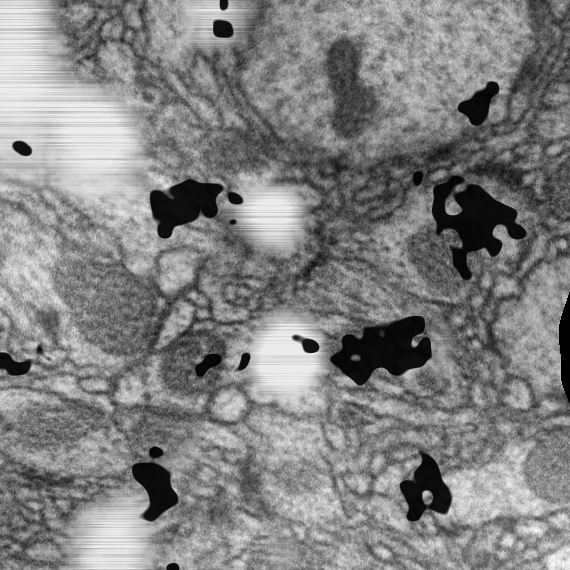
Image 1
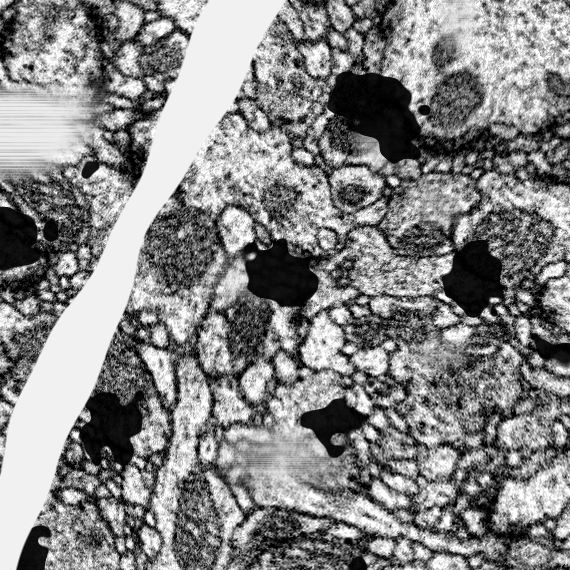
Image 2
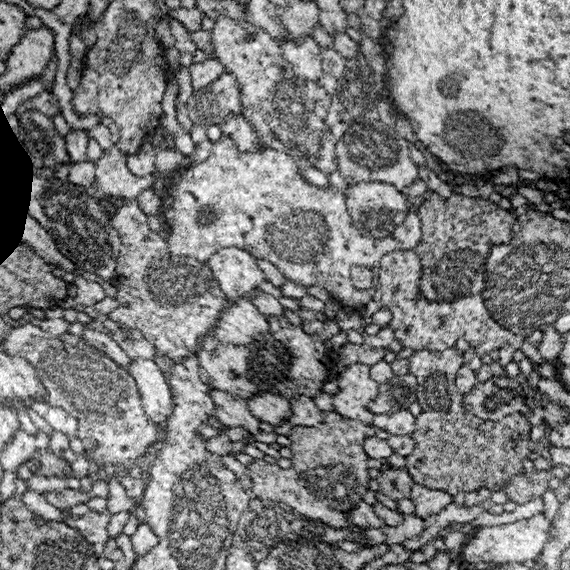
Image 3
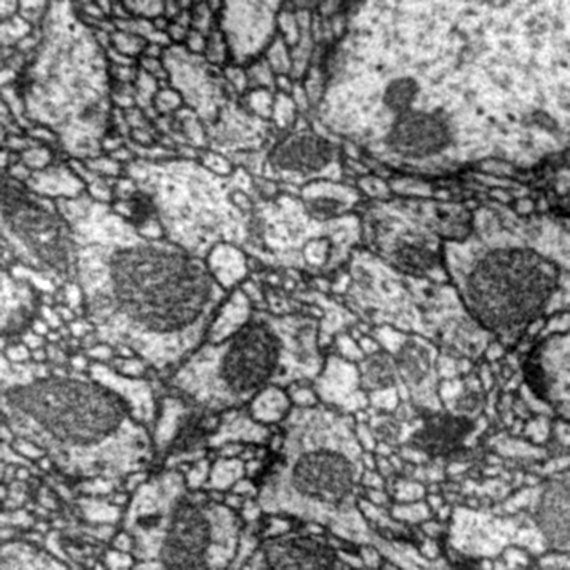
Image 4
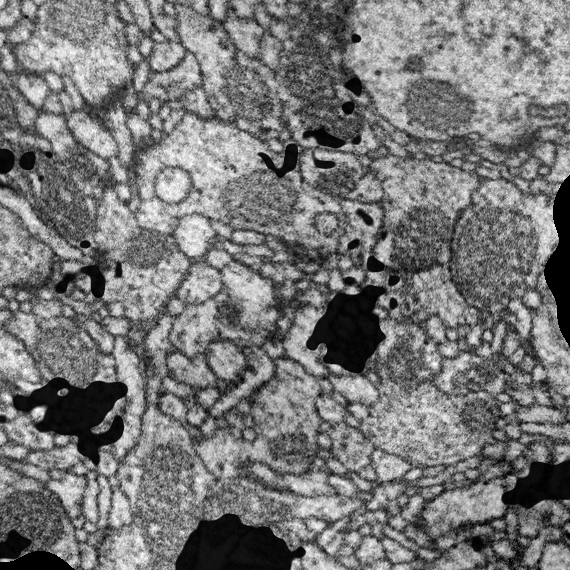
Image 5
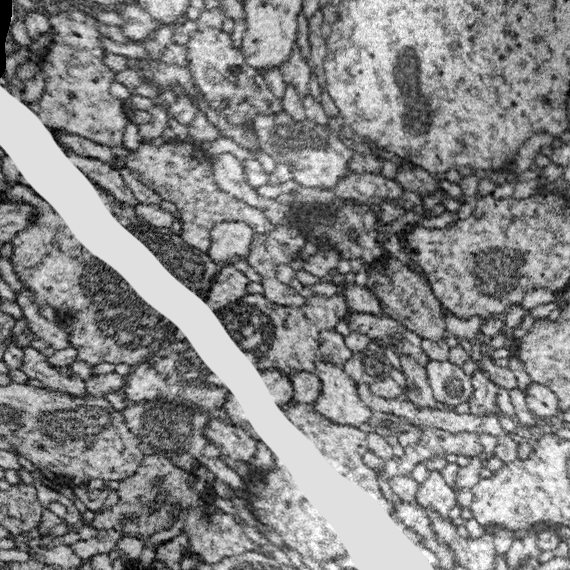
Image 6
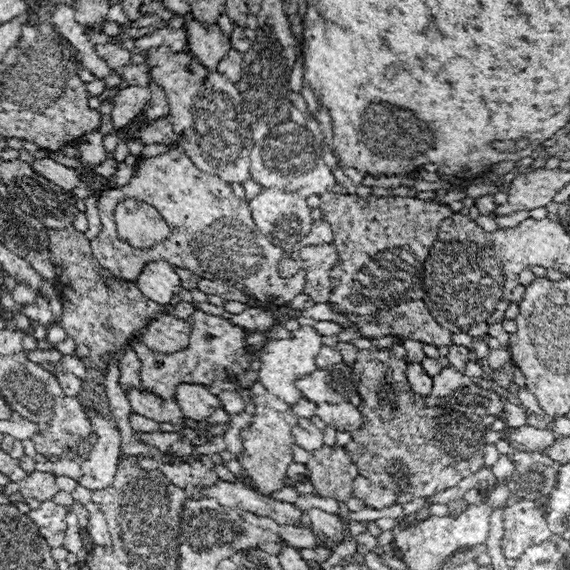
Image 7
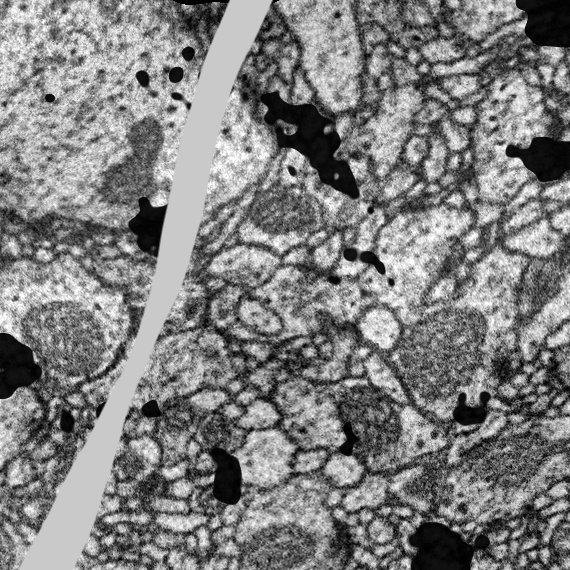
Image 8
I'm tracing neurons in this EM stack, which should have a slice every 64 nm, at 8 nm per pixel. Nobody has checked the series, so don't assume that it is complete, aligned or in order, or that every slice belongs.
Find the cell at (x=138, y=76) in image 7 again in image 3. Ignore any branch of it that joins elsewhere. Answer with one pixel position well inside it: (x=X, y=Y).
(x=203, y=39)

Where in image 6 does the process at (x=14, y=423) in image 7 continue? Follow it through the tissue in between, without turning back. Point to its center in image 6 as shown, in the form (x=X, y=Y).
(x=7, y=459)

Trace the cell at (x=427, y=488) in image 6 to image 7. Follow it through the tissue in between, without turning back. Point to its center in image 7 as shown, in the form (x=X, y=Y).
(x=377, y=498)

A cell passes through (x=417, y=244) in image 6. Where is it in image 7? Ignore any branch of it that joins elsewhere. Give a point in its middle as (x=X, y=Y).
(x=469, y=278)

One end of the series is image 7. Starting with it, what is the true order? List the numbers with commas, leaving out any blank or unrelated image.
7, 5, 3, 2, 4, 8, 1, 6

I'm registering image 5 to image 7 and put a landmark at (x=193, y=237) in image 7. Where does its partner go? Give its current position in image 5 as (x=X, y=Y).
(x=227, y=188)

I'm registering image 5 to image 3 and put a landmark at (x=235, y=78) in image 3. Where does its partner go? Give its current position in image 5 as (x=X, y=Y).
(x=193, y=63)

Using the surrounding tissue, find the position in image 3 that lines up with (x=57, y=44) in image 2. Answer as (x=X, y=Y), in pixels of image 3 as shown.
(x=128, y=70)

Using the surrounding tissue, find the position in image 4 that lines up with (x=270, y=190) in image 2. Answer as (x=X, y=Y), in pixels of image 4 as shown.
(x=248, y=220)

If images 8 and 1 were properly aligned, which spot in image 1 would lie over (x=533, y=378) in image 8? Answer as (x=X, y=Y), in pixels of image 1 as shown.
(x=22, y=345)

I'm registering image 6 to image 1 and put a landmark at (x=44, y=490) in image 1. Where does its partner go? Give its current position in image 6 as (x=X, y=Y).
(x=65, y=493)

